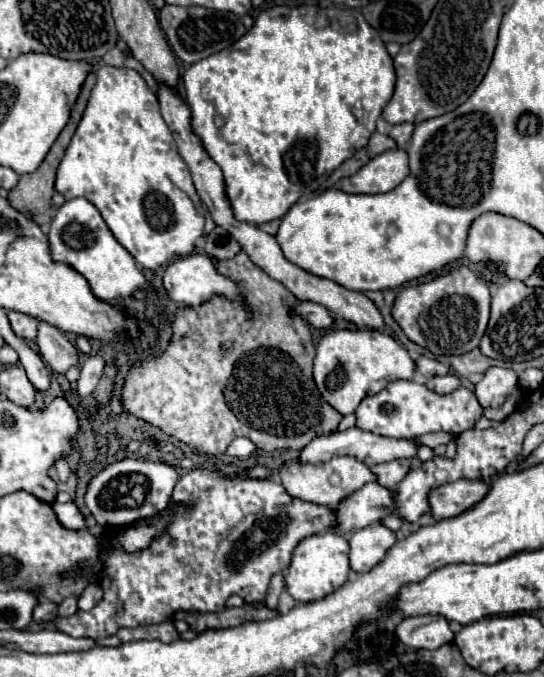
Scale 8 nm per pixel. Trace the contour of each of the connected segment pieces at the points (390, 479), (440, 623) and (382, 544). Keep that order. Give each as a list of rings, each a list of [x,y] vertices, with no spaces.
[[[399,458],[397,462],[383,462],[371,468],[373,474],[377,474],[377,482],[387,486],[387,488],[395,488],[405,474],[411,470],[411,460],[409,458]]]
[[[419,616],[419,618],[405,618],[397,626],[397,636],[405,646],[411,648],[425,648],[437,650],[445,642],[453,642],[455,634],[449,628],[449,622],[443,616]]]
[[[379,522],[373,526],[367,526],[365,530],[357,530],[349,540],[351,568],[361,574],[373,570],[373,566],[385,560],[385,554],[393,548],[395,542],[397,542],[395,532]]]

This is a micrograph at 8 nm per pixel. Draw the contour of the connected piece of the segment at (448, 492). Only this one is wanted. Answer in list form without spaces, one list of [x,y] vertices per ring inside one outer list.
[[[457,480],[443,484],[429,494],[431,514],[435,520],[447,520],[463,514],[465,510],[479,504],[489,492],[485,480]]]

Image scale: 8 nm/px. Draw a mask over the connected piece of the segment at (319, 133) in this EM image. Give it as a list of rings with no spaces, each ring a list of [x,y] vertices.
[[[275,6],[271,10],[265,10],[257,16],[253,28],[239,38],[231,48],[221,50],[217,54],[211,54],[209,58],[203,58],[201,62],[191,64],[183,74],[183,86],[185,86],[185,98],[191,108],[191,126],[193,132],[199,136],[203,148],[211,156],[211,160],[223,170],[225,178],[225,194],[231,204],[231,210],[239,222],[251,222],[251,224],[263,224],[269,220],[281,218],[289,206],[293,206],[309,188],[309,194],[317,190],[331,174],[337,170],[347,158],[351,158],[359,148],[363,148],[369,140],[369,136],[375,132],[375,122],[381,116],[381,110],[393,96],[395,88],[395,70],[391,56],[385,50],[385,44],[377,36],[377,32],[365,22],[363,14],[353,8],[319,8],[319,6]]]

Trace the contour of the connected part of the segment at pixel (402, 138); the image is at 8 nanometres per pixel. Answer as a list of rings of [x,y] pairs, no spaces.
[[[405,122],[405,124],[395,124],[393,128],[391,128],[391,132],[389,132],[389,136],[391,138],[395,138],[395,142],[397,142],[397,146],[399,148],[405,148],[405,144],[411,140],[411,134],[413,134],[413,124],[409,124],[409,122]]]

